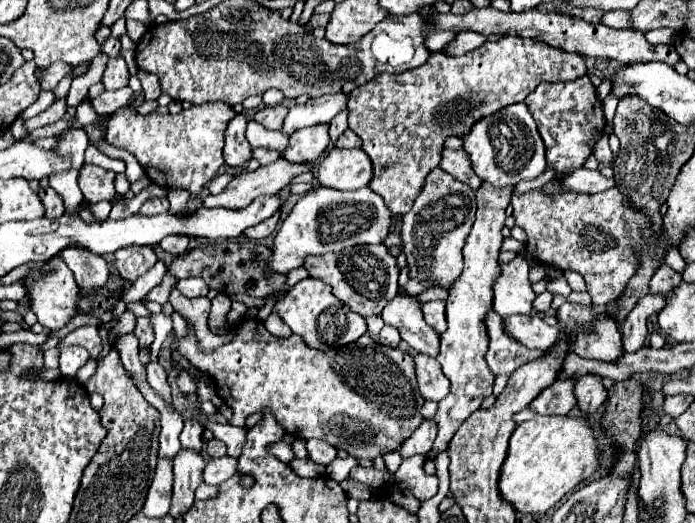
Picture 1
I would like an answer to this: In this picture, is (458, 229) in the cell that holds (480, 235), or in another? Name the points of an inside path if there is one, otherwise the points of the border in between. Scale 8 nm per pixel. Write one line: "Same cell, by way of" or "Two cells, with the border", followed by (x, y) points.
Two cells, with the border (449, 290), (463, 271), (463, 248), (472, 230), (477, 209), (475, 190)

